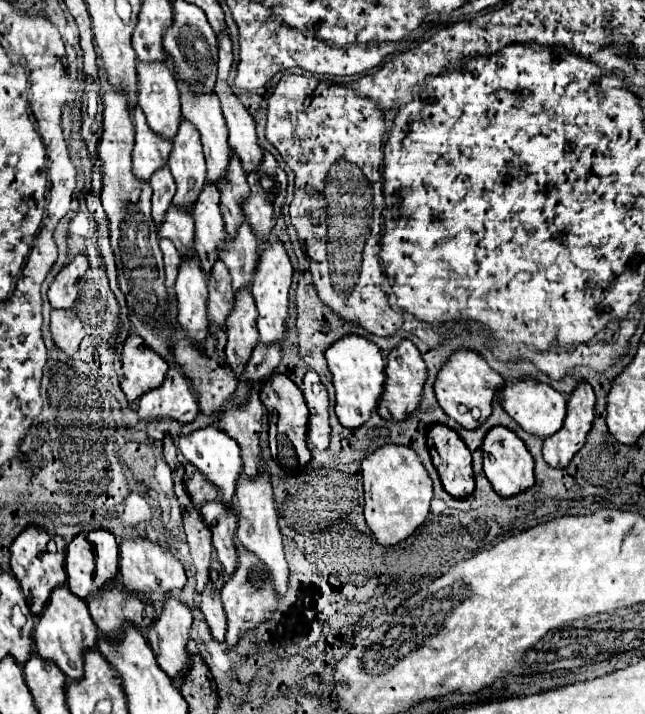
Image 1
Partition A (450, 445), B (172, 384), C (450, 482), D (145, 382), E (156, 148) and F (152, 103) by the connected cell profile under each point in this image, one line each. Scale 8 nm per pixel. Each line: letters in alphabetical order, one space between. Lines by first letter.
A C
B
D
E
F

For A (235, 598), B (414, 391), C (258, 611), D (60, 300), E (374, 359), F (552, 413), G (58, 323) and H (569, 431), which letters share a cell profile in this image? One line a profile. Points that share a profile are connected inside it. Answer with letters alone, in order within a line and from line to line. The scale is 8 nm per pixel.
A C
B
D
E
F
G
H

